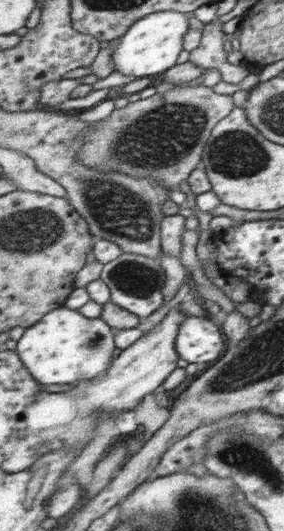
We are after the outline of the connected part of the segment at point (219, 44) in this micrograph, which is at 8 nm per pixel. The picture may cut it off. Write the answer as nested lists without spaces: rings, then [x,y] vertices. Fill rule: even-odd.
[[[210,22],[205,25],[204,31],[201,45],[190,53],[189,59],[203,69],[217,69],[222,81],[235,85],[241,83],[243,81],[241,66],[231,65],[231,62],[227,61],[227,51],[225,51],[227,36],[223,33],[223,24]]]

